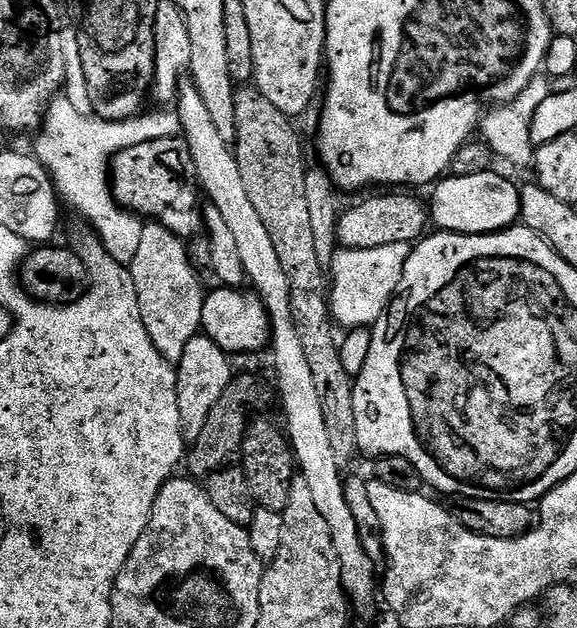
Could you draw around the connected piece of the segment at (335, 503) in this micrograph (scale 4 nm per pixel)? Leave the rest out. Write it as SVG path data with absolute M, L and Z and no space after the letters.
M186 82L183 83L181 88L179 88L178 99L176 101L176 111L179 114L180 126L182 127L181 135L184 137L186 145L188 145L190 148L192 162L194 163L194 171L198 173L198 187L204 193L205 199L210 204L216 206L216 210L220 210L221 216L224 217L224 223L228 225L230 232L234 235L237 249L240 252L240 262L243 264L243 270L246 272L246 280L249 281L250 284L251 282L254 283L254 285L252 285L253 291L261 296L262 301L269 312L271 328L270 351L272 350L272 354L274 356L274 370L276 372L276 380L278 382L278 394L280 396L280 402L286 416L286 424L284 423L284 428L287 433L287 440L290 441L291 452L294 453L294 459L300 478L307 483L308 490L311 491L312 498L314 501L316 501L316 507L320 510L320 515L323 516L324 522L328 522L328 530L332 530L332 546L336 550L336 558L338 559L338 565L342 571L342 589L346 591L347 601L349 601L353 607L355 604L355 606L358 608L370 608L374 604L374 592L376 596L376 589L379 587L380 580L379 577L374 577L374 573L376 573L376 567L371 558L368 558L368 554L364 552L364 547L361 546L360 532L357 530L356 521L354 518L352 518L351 511L348 510L347 499L344 496L344 480L342 475L340 476L340 472L342 472L342 466L336 462L336 456L332 451L332 446L329 445L328 430L325 429L324 412L321 409L320 398L317 397L316 393L316 382L313 381L312 370L309 369L308 358L305 357L300 336L296 332L295 320L291 318L291 288L288 286L288 277L284 275L284 270L280 270L280 258L276 258L276 249L272 246L272 238L268 234L268 230L265 228L263 220L261 220L259 217L258 211L253 208L251 200L248 199L248 193L246 193L244 182L240 178L240 166L234 157L234 149L224 138L220 138L220 130L216 130L216 125L212 122L212 117L208 114L207 107L204 106L204 98L200 98L200 90L196 90L194 83Z

